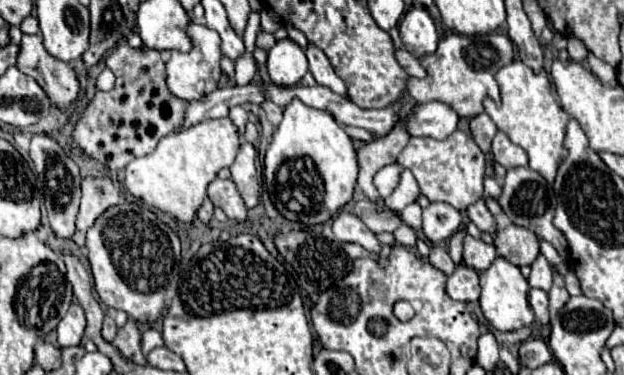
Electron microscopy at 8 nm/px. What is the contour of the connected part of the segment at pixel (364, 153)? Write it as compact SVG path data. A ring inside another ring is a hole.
M401 117L401 123L397 123L397 127L387 137L379 137L369 145L363 143L357 147L357 161L359 161L357 185L361 187L361 191L369 201L375 203L379 199L379 193L373 185L373 175L381 167L395 163L397 155L403 151L407 141L409 141L409 135L405 131L405 121Z

